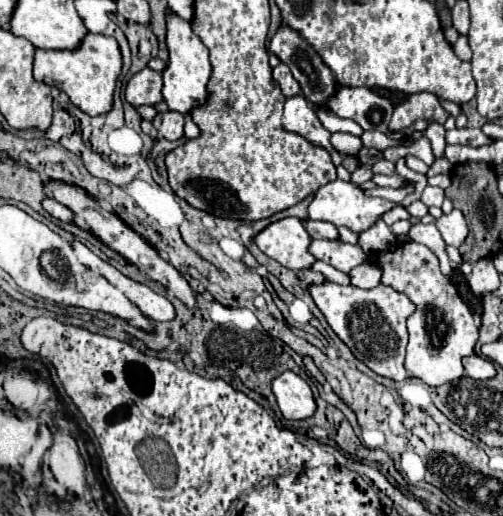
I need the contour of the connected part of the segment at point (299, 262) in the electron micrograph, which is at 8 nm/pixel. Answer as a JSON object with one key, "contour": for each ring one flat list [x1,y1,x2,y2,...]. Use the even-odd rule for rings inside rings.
{"contour":[[284,218,270,224,254,238,254,242,266,256,292,270,306,270,316,262,308,250,312,238,298,218]]}

